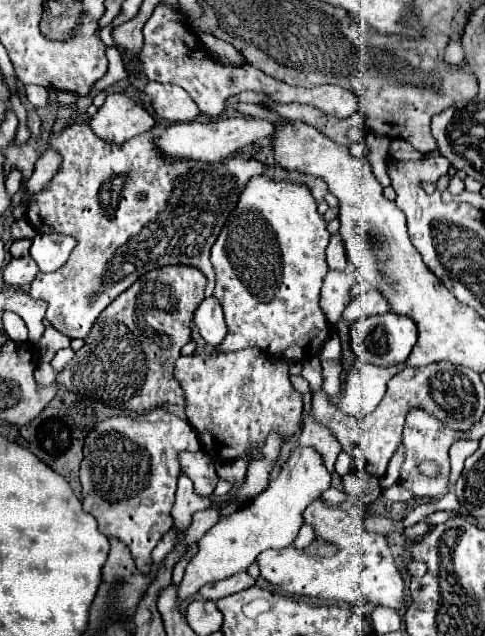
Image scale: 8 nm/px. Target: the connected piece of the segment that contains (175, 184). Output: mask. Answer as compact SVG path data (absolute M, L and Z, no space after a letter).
M71 120L61 132L51 132L47 148L53 148L61 156L61 166L57 174L47 182L47 186L31 194L27 200L25 218L33 224L37 216L49 232L67 234L77 240L69 260L51 274L37 274L31 284L31 296L37 300L47 300L47 320L55 330L67 338L85 338L95 322L95 318L121 294L125 292L141 274L147 270L169 266L169 264L189 264L199 268L207 276L205 296L213 296L215 274L209 262L209 250L219 236L227 216L239 202L241 192L253 176L265 174L267 166L259 160L227 158L217 164L203 162L179 162L179 166L167 166L163 158L155 158L155 146L151 146L151 134L141 134L125 144L109 144L93 134L87 122Z

